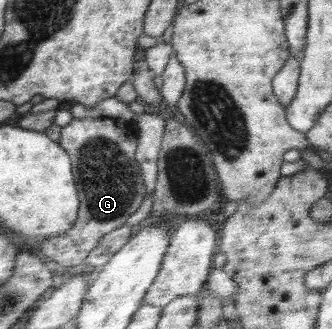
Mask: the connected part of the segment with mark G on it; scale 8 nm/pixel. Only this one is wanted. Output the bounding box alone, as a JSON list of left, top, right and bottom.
[40,118,147,272]

